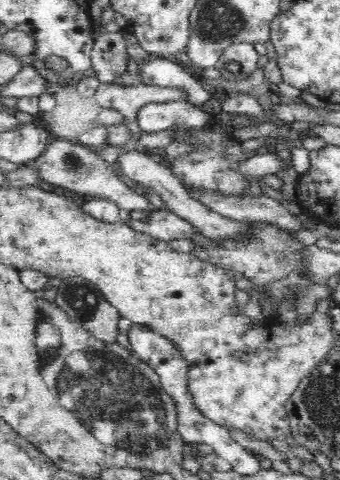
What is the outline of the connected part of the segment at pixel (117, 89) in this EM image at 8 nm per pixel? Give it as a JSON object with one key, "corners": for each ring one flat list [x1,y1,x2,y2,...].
{"corners":[[100,83,97,87,93,98,101,105,104,109,116,109,125,118,125,126,130,132,128,141,124,147,126,149,134,149,138,145,142,130,140,129,139,123,137,122,138,111,144,107,147,103,168,103,170,101,186,101,188,99,188,92,186,88,182,87,162,87,159,85,148,85,148,84,136,84,126,85,125,83]]}

